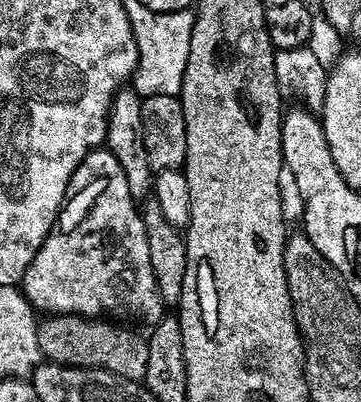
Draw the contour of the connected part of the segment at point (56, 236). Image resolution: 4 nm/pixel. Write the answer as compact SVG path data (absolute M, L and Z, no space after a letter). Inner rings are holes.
M107 149L92 151L74 173L70 191L56 226L24 274L22 290L28 302L37 312L48 315L81 315L84 319L104 316L116 321L132 321L128 319L136 319L140 315L144 323L160 323L165 318L166 307L155 285L144 217L137 200L132 198L130 185L126 185L122 165L118 165Z

